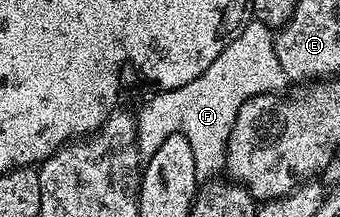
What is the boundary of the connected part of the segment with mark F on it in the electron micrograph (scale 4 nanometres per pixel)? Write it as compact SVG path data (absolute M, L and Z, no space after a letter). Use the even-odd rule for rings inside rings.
M255 18L249 19L240 31L228 41L227 46L214 58L214 62L194 82L157 91L140 112L135 113L136 143L145 157L161 151L164 143L175 132L188 139L192 151L192 168L200 178L216 178L225 171L224 159L228 149L230 130L242 102L263 92L275 93L286 84L282 66L278 62L273 29Z

